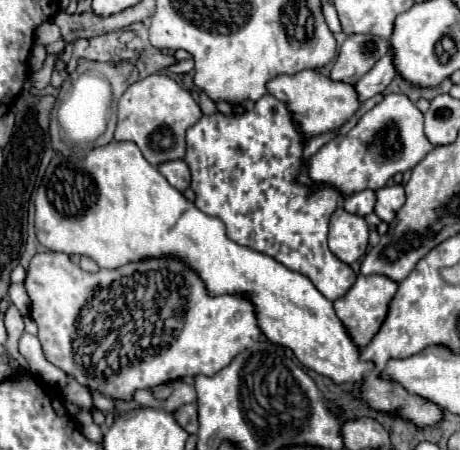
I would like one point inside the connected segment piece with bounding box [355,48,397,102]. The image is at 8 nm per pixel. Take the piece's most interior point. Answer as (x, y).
(377, 79)

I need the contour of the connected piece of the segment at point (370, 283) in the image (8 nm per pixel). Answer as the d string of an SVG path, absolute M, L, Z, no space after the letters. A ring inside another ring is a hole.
M359 274L355 284L347 290L347 294L333 302L339 320L343 322L343 326L347 328L351 340L355 342L355 346L359 350L363 350L371 342L371 338L377 334L381 322L385 320L387 306L389 306L395 292L397 292L397 284L393 280L389 280L385 276L379 276L379 274L373 274L373 276Z

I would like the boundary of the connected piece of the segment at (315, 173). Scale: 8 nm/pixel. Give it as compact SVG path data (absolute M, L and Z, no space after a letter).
M385 94L353 130L331 138L315 156L311 156L307 172L313 182L323 182L341 198L357 194L359 190L379 190L397 172L415 168L429 152L431 142L423 134L423 114L403 94Z

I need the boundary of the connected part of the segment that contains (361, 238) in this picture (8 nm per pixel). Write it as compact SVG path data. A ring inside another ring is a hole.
M339 206L329 222L329 250L339 260L353 264L365 254L369 244L367 240L369 240L367 222L361 216L345 212Z

